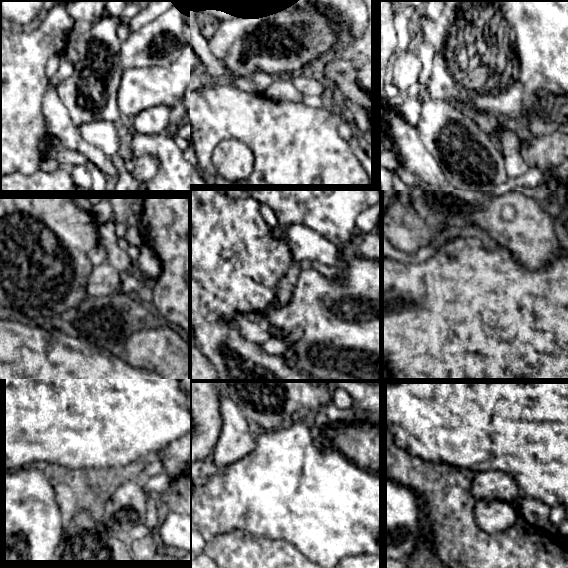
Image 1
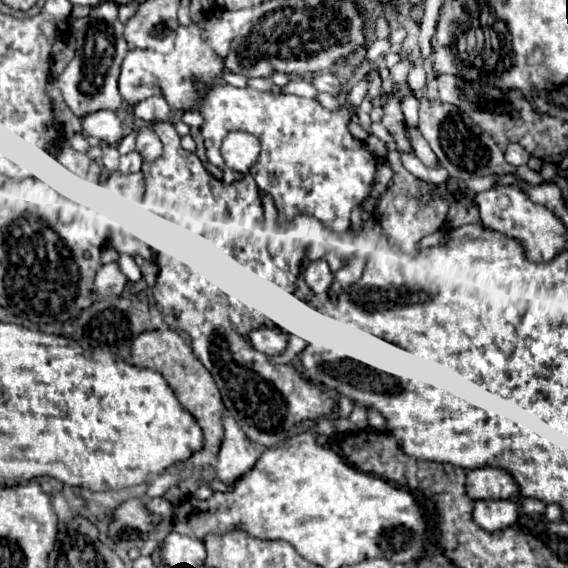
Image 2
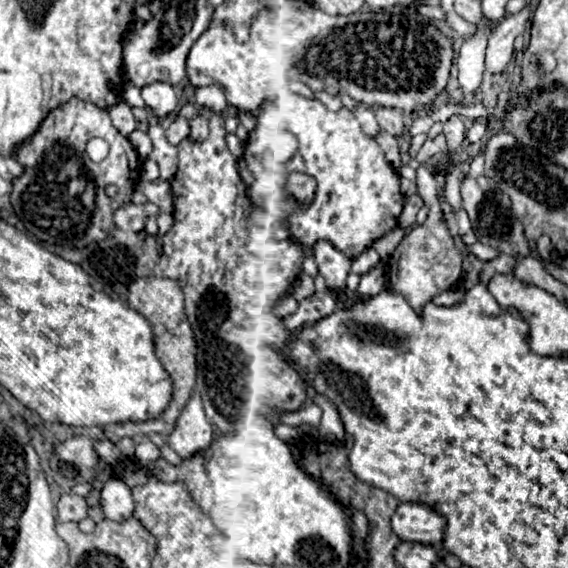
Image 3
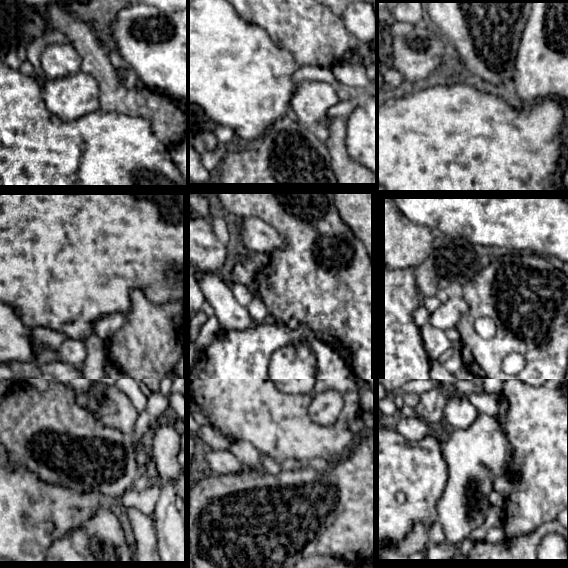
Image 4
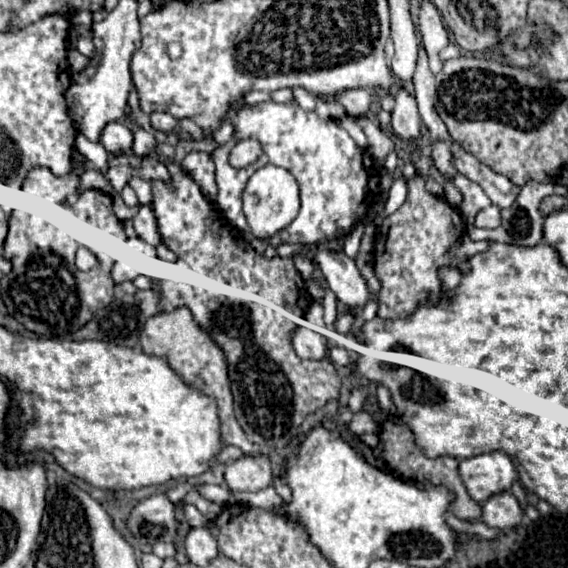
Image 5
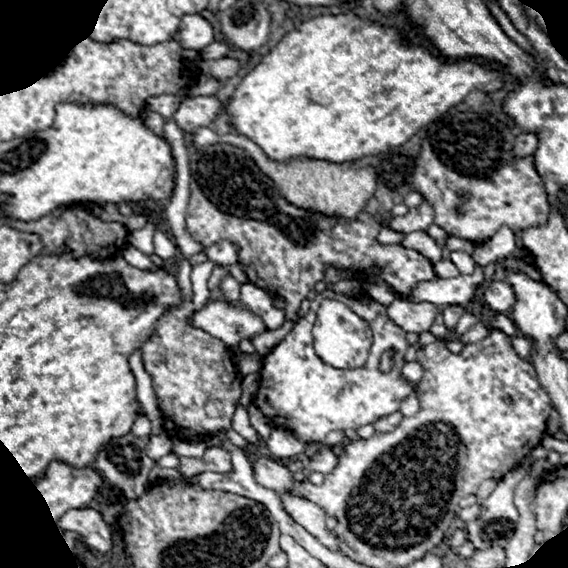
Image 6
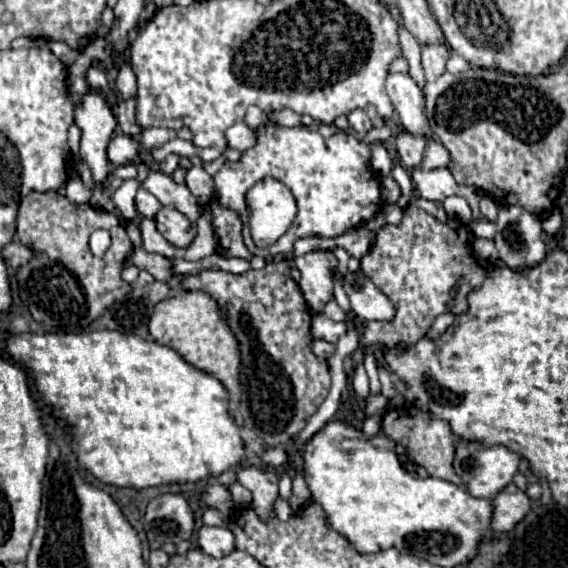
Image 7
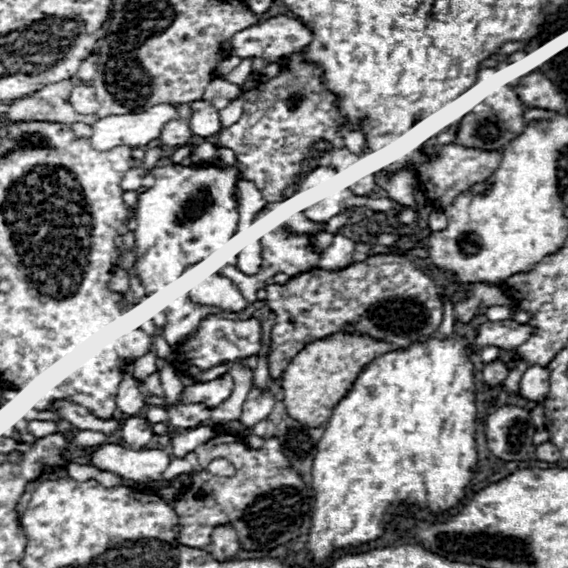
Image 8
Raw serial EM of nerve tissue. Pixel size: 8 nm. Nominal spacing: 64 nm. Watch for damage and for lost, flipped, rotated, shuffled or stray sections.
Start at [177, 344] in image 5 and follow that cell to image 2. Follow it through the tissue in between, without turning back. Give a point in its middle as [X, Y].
[165, 351]

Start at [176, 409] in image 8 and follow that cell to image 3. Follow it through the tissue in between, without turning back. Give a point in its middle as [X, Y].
[165, 156]

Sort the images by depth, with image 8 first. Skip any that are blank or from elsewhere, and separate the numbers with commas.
8, 7, 6, 5, 4, 3, 2, 1

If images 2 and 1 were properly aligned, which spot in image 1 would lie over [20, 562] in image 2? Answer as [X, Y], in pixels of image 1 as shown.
[23, 545]

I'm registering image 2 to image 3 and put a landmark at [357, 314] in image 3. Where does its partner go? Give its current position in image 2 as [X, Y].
[376, 285]

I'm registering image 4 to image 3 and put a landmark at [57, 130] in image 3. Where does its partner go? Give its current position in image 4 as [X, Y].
[556, 368]

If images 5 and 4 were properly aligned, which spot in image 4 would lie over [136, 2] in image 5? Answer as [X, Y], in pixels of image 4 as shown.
[440, 543]

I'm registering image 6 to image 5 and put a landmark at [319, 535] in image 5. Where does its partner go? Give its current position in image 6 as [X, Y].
[111, 109]

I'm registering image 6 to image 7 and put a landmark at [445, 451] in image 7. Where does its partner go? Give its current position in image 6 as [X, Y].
[56, 243]

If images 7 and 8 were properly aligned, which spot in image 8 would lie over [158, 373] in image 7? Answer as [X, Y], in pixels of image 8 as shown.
[359, 426]

